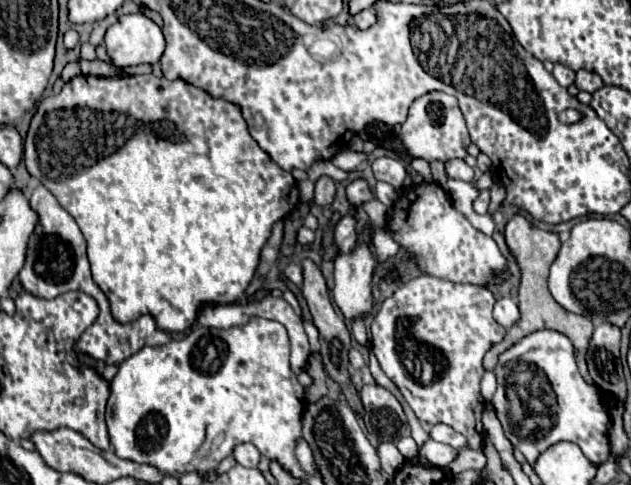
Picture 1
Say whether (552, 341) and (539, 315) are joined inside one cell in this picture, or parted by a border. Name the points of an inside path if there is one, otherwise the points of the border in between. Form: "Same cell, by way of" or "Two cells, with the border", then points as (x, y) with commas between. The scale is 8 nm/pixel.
Two cells, with the border (494, 371), (500, 354), (509, 350), (528, 334), (548, 329), (561, 332), (572, 341), (580, 374), (589, 385), (593, 385)

